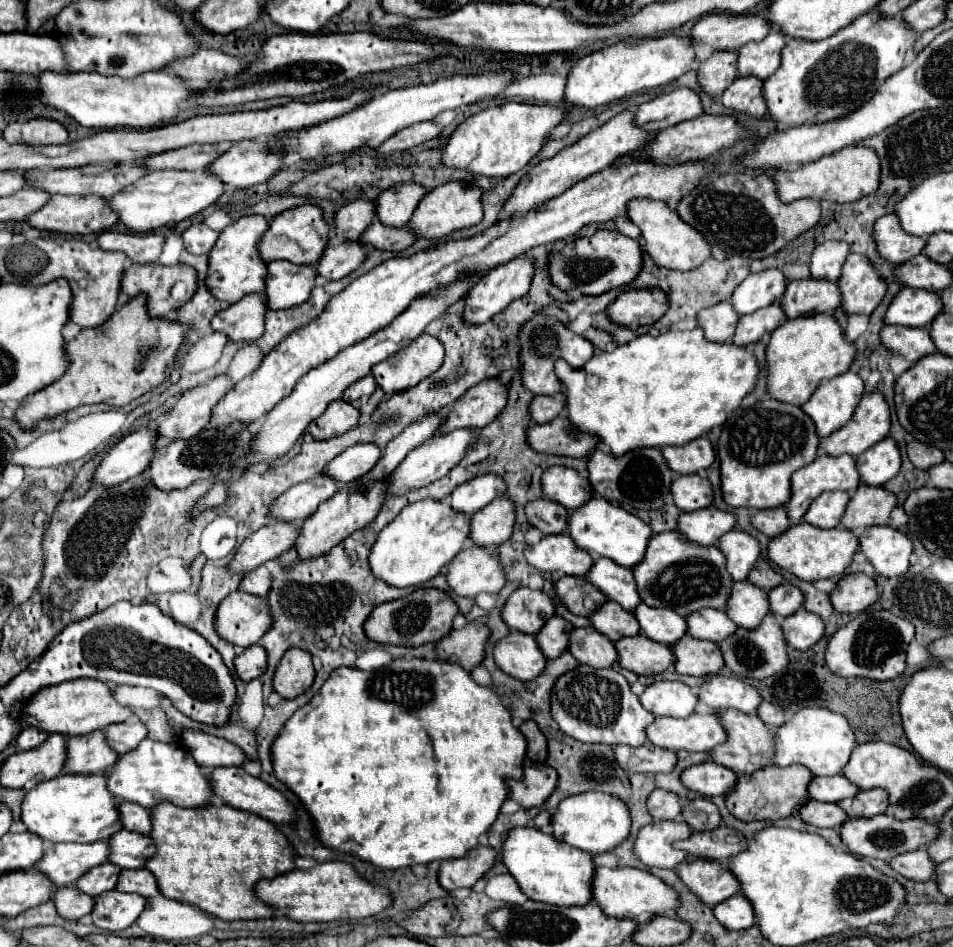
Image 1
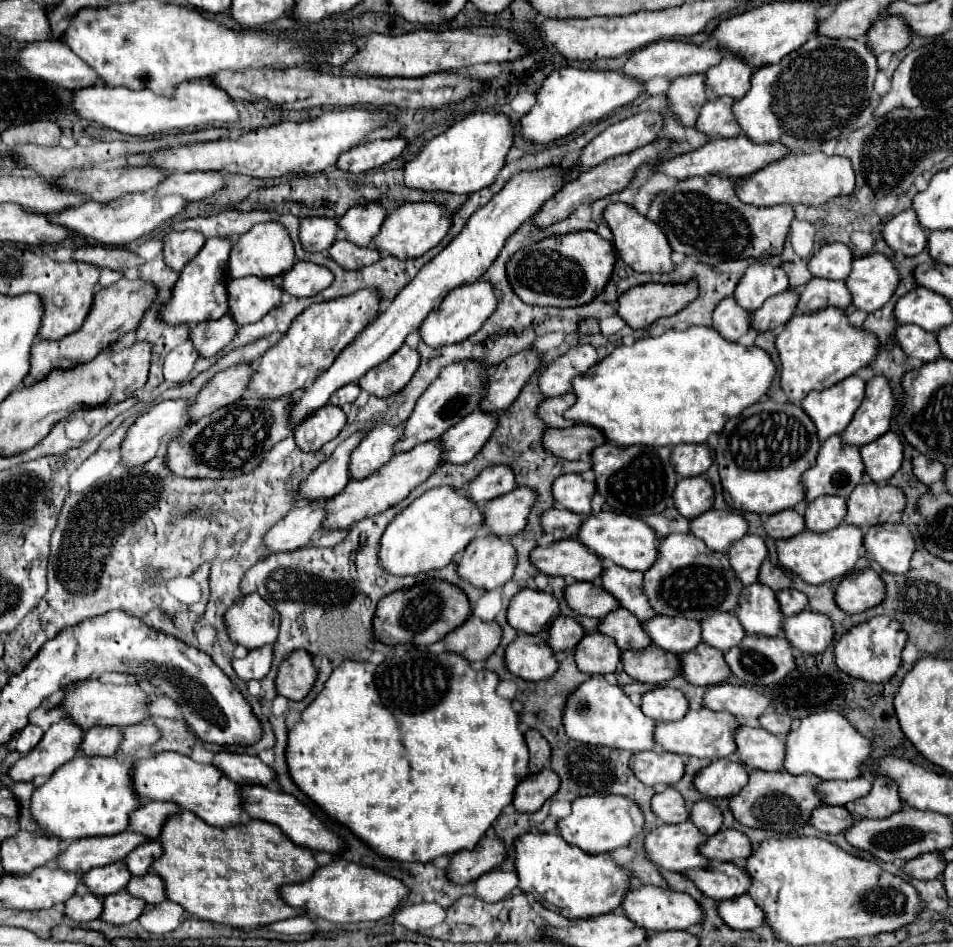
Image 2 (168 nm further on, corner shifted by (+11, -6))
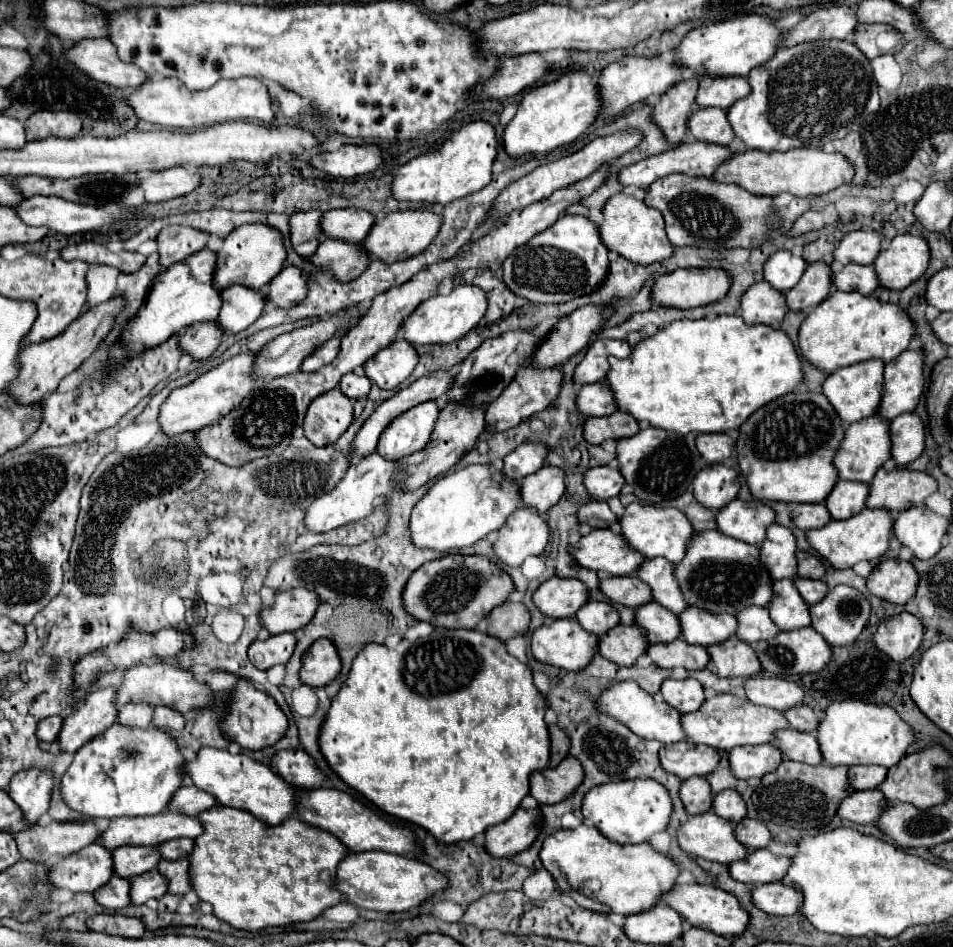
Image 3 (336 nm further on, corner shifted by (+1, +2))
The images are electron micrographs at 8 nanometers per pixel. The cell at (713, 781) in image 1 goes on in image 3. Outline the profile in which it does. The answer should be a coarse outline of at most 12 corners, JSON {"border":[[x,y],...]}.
{"border":[[772,745],[734,747],[730,767],[738,779],[762,779],[782,761]]}

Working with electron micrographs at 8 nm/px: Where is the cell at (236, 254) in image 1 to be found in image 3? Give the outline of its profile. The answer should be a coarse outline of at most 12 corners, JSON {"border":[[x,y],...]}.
{"border":[[216,253],[158,273],[102,373],[180,329],[214,321]]}

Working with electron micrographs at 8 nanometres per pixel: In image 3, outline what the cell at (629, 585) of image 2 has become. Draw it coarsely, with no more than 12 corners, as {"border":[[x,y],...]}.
{"border":[[646,559],[638,577],[652,587],[654,601],[676,615],[688,607],[674,563]]}

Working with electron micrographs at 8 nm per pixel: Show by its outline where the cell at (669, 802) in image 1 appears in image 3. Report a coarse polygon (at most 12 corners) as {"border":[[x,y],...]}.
{"border":[[690,777],[680,799],[690,815],[712,809],[712,789],[704,777]]}

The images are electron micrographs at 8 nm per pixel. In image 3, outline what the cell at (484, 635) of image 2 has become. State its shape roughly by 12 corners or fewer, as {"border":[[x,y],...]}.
{"border":[[506,601],[488,615],[488,635],[508,641],[528,631],[530,611]]}

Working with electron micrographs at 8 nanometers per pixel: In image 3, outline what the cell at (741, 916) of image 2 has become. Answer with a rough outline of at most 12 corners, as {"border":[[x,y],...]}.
{"border":[[780,881],[756,885],[756,907],[770,915],[794,915],[802,893]]}

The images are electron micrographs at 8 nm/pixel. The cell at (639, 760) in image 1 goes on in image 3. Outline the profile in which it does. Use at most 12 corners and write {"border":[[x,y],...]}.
{"border":[[680,741],[660,749],[660,763],[680,779],[710,775],[720,753]]}

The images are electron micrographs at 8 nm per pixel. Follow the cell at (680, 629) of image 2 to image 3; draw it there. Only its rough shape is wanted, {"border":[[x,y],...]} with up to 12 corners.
{"border":[[688,607],[682,637],[702,647],[722,643],[738,629],[734,615]]}

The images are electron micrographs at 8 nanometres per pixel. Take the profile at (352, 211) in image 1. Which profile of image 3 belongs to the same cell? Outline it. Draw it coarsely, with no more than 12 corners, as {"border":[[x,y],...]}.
{"border":[[320,211],[290,217],[290,241],[300,257],[320,243]]}

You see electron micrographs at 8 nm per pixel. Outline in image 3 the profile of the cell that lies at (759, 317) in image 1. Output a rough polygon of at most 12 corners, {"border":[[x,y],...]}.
{"border":[[810,263],[786,293],[792,311],[812,311],[834,289],[828,263]]}

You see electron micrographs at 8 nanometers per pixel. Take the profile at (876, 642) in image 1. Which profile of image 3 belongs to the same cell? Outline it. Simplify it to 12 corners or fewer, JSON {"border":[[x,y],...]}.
{"border":[[912,613],[880,621],[876,645],[902,663],[920,647],[922,621]]}

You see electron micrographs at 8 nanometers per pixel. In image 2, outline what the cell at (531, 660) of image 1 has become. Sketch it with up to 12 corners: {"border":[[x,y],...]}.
{"border":[[520,633],[504,653],[524,681],[554,675],[558,661],[542,635]]}

